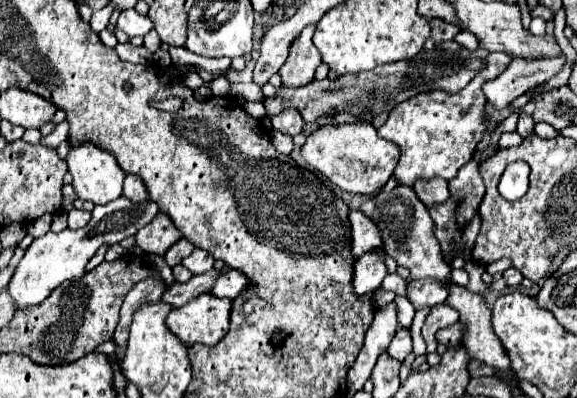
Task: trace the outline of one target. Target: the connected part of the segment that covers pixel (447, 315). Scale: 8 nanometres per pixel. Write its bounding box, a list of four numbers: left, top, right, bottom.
[422,303,458,353]

